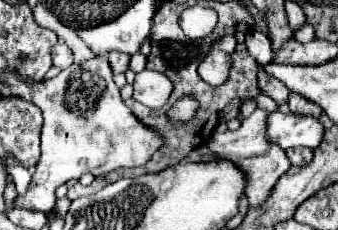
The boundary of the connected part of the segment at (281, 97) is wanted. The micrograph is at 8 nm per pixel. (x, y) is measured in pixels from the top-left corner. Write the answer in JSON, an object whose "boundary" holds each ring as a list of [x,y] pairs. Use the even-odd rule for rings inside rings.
{"boundary":[[[259,65],[259,73],[257,73],[259,87],[263,89],[265,95],[271,97],[278,105],[286,103],[290,91],[282,82],[267,75],[267,73],[263,73],[263,67],[265,65]]]}

